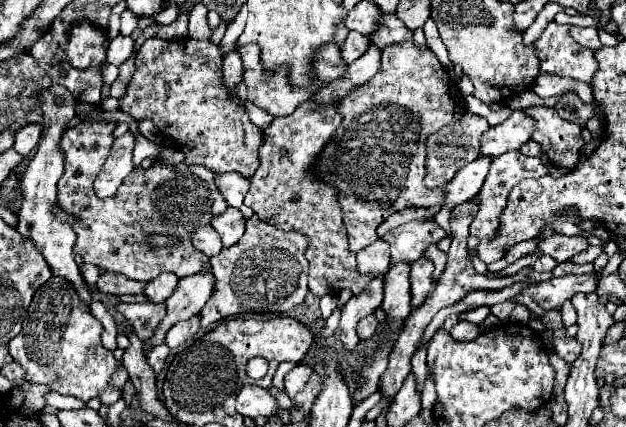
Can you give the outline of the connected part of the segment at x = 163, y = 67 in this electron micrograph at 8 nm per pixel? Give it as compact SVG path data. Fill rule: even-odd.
M149 38L139 48L135 58L135 74L131 76L125 94L119 98L119 108L137 120L153 120L155 128L163 138L167 138L175 148L185 154L187 164L203 164L217 172L239 172L243 176L253 176L261 166L259 146L261 130L249 120L247 108L231 96L223 82L223 56L213 42L185 40L161 40Z

